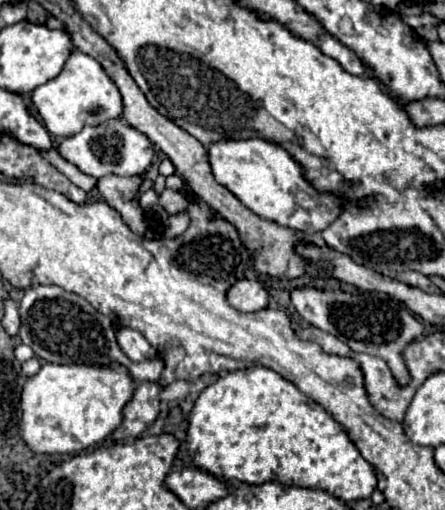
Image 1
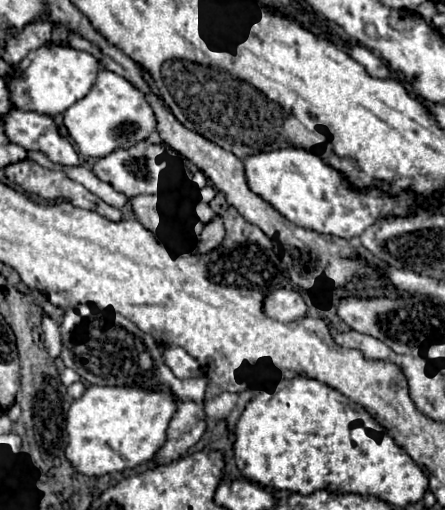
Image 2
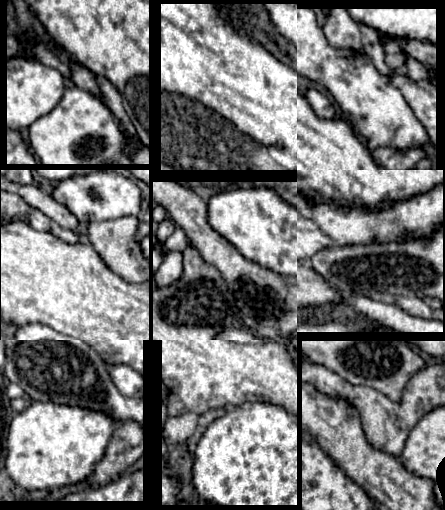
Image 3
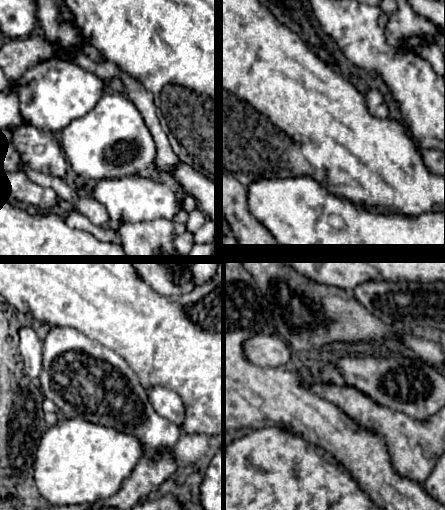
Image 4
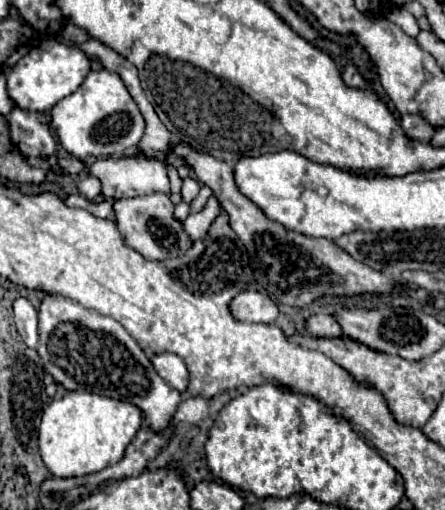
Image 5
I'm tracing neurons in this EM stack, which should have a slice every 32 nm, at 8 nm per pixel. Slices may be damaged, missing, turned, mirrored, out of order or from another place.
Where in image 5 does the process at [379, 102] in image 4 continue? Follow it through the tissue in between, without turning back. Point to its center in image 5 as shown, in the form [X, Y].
[354, 79]

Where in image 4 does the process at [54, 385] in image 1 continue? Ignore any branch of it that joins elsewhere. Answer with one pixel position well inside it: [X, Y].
[78, 463]

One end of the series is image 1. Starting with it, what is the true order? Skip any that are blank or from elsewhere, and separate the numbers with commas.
1, 2, 3, 4, 5

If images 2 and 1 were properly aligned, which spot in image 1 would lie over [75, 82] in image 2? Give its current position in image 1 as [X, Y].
[48, 60]

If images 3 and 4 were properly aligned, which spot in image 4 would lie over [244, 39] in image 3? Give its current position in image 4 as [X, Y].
[283, 35]

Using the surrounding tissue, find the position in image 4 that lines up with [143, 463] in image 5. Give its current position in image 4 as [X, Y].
[135, 497]

